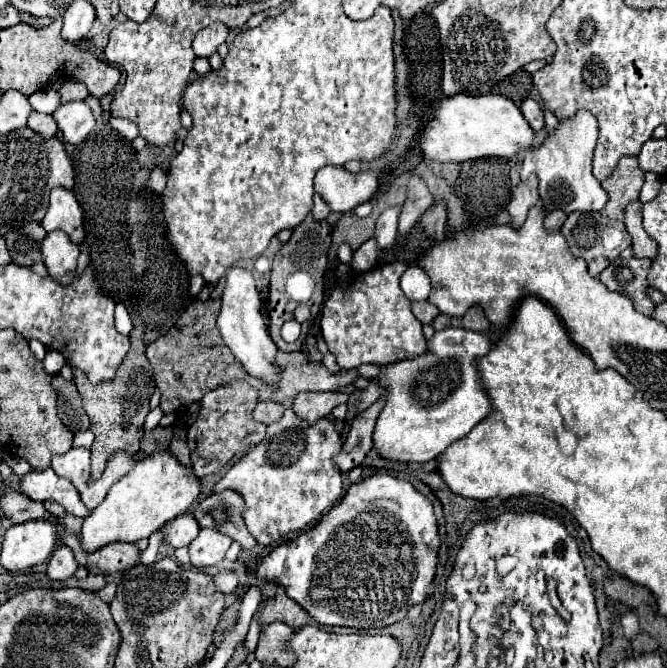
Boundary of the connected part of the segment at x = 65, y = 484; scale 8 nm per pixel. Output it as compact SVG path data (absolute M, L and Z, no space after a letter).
M51 467L41 469L41 471L33 469L31 473L23 475L19 479L19 491L33 501L53 499L53 501L61 503L67 513L73 513L79 517L89 515L89 509L81 503L75 487L67 479L55 475L55 471Z

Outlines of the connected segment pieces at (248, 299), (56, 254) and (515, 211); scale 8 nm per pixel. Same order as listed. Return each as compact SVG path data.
M241 267L229 269L225 291L221 297L221 313L217 319L217 327L221 331L223 341L233 351L235 359L245 367L245 371L251 377L265 379L265 383L277 385L277 381L279 381L279 367L275 361L277 347L267 333L265 319L261 315L261 297L259 297L259 291L255 287L253 275L247 269L241 269Z
M53 231L41 241L41 255L49 277L59 285L69 285L77 269L79 247L63 231Z
M531 175L527 181L519 181L511 195L511 203L507 205L511 213L511 225L519 227L523 219L527 217L527 211L537 203L539 193L537 193L537 175Z

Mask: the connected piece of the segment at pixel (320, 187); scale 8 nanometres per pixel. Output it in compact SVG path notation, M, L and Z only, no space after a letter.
M321 167L315 175L315 193L319 193L331 211L347 213L357 205L371 201L379 187L375 171L349 173L343 167Z

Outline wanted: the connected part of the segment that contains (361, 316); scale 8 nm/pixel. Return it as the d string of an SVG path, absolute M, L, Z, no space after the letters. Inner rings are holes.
M403 261L381 263L365 273L353 273L347 287L335 283L321 311L321 335L341 369L361 363L395 363L427 351L421 323L411 311L411 301L399 287L407 265Z

